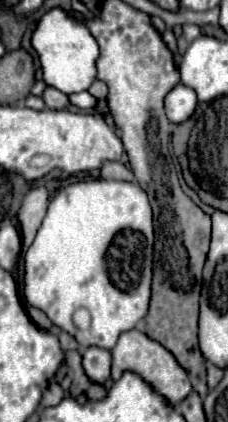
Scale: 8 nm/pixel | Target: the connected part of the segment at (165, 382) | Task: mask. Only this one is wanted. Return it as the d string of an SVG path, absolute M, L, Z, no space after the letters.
M133 328L133 330L125 332L123 336L119 336L119 342L111 350L111 356L113 356L111 380L117 380L125 370L131 370L131 372L143 376L143 380L147 380L159 394L167 396L169 404L179 404L179 400L183 400L183 396L187 396L187 392L193 390L187 372L179 366L175 356L141 330Z

